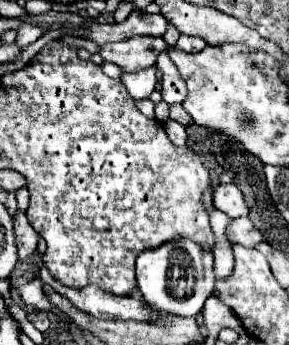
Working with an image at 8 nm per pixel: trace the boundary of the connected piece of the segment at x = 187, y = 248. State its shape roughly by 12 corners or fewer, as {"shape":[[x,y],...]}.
{"shape":[[178,238],[140,252],[136,280],[158,312],[196,316],[214,256]]}

